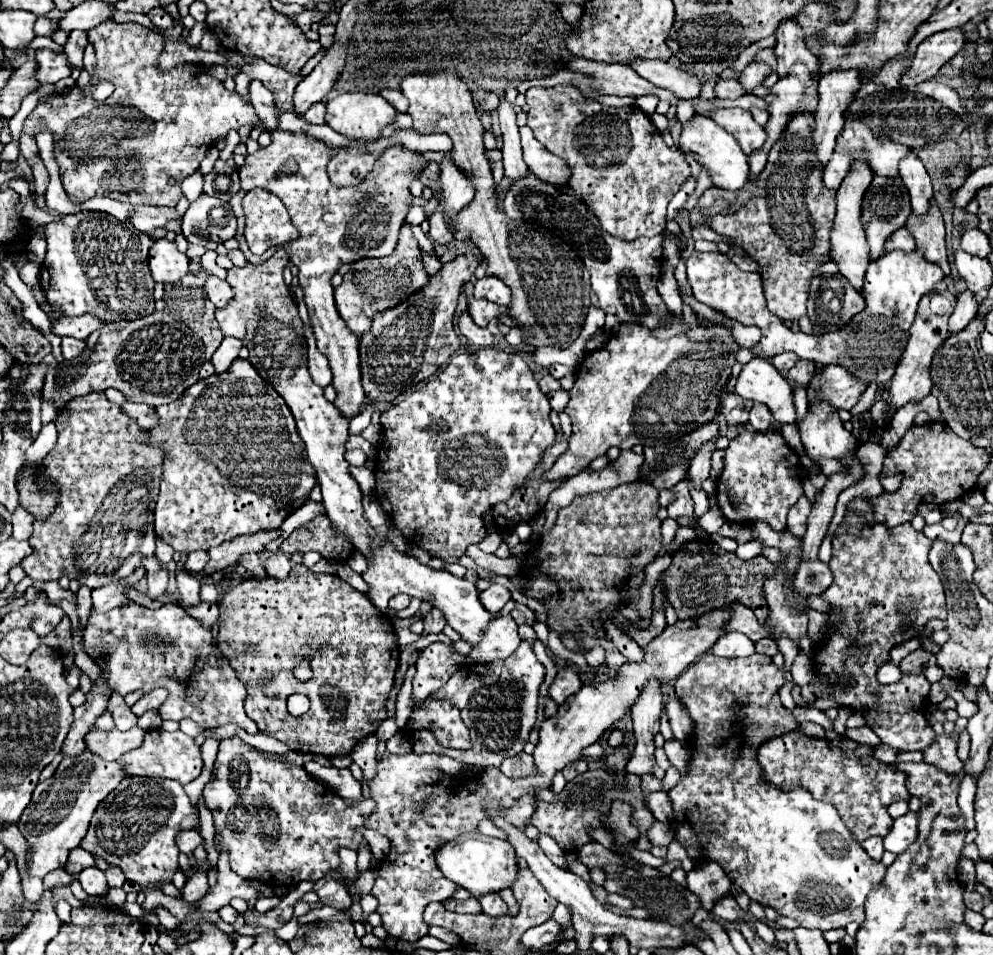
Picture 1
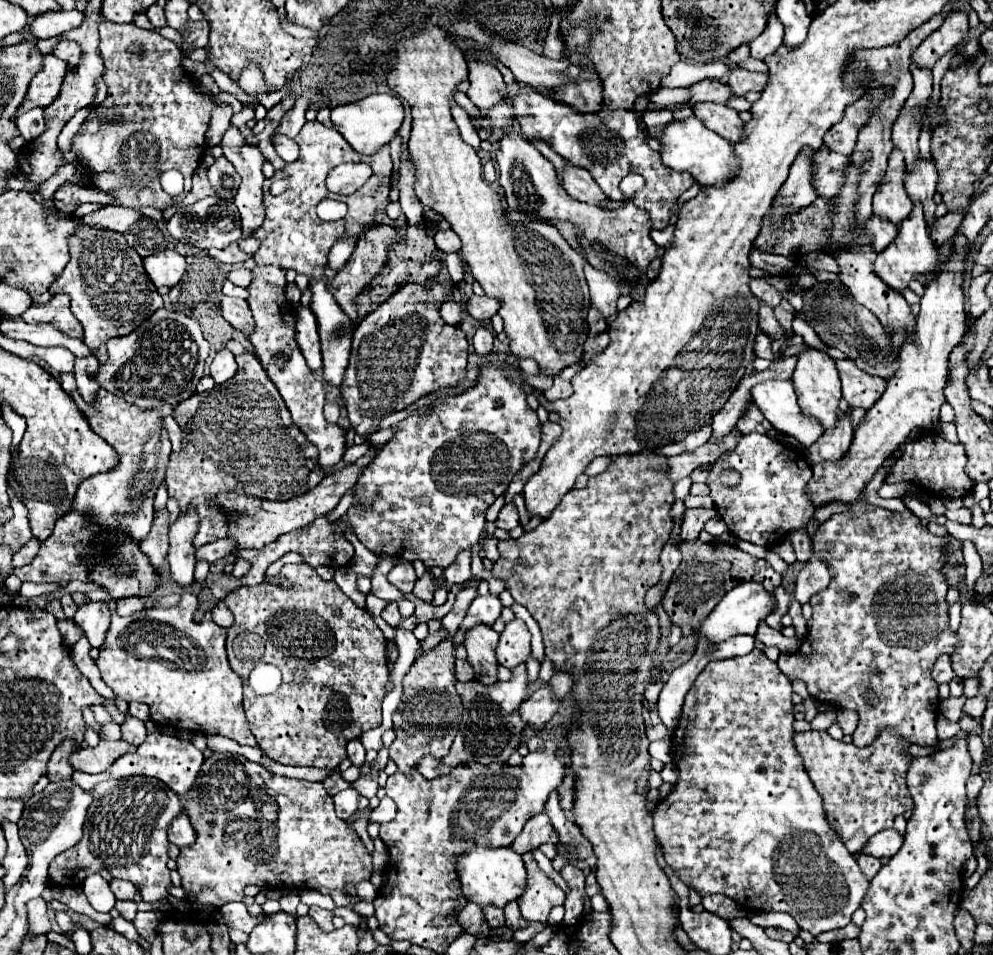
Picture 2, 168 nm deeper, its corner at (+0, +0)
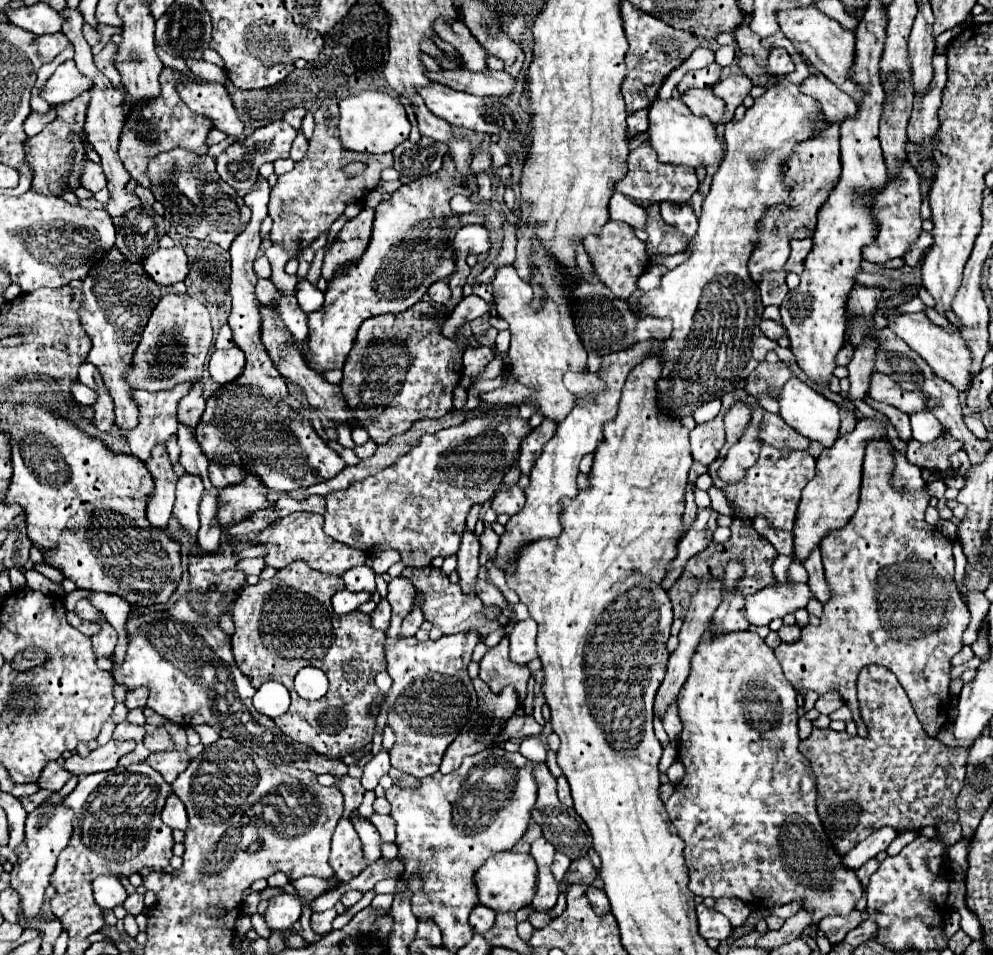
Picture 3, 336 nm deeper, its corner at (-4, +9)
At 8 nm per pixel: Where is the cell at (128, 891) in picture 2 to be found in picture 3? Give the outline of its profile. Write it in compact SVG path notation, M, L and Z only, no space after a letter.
M130 894L122 906L126 908L128 914L138 916L138 914L144 912L144 896L142 894Z

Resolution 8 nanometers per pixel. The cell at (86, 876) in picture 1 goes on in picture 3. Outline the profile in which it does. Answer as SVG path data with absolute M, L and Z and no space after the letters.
M98 876L94 880L94 898L102 908L116 908L124 904L126 890L116 876Z

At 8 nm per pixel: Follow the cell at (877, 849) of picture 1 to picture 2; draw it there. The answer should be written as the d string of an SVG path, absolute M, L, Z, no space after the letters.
M858 853L856 859L858 859L858 865L860 865L860 869L864 871L864 875L866 875L868 879L872 879L872 877L880 871L880 867L882 867L880 859L876 859L876 857L872 857L872 855L866 855L866 853Z

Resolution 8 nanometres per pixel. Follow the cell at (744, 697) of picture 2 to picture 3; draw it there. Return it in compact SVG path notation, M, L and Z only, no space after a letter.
M708 628L702 638L700 644L692 656L690 662L690 676L684 682L682 690L680 690L680 700L678 700L678 716L682 720L682 738L678 744L678 756L686 768L686 776L676 784L674 794L670 796L670 800L666 802L666 810L670 812L670 822L674 824L678 836L684 840L686 844L686 866L690 872L690 890L696 896L712 896L712 898L722 898L722 896L734 896L740 898L756 908L776 908L782 904L792 902L794 898L802 898L804 900L804 908L812 910L812 916L816 918L816 922L824 916L848 916L856 902L860 900L860 896L864 894L856 872L848 870L842 866L842 856L836 854L836 850L832 850L832 844L828 842L828 836L824 834L824 828L820 824L818 812L816 812L816 780L814 774L808 766L808 760L804 758L804 754L798 752L798 706L796 706L796 690L790 686L790 682L786 680L780 662L774 656L774 650L766 646L766 642L750 632L728 632L728 634L712 634L712 630Z

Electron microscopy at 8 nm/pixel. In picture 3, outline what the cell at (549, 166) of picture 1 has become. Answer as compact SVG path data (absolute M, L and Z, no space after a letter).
M614 192L610 198L610 220L622 220L636 230L644 230L646 210L624 194Z

